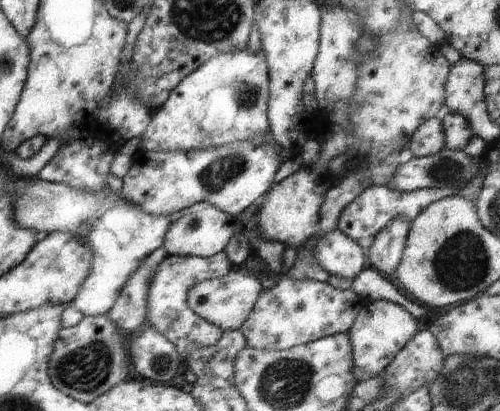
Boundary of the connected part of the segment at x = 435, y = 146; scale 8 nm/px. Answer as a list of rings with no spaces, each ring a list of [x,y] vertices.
[[[433,117],[421,122],[417,130],[413,131],[407,144],[407,151],[411,156],[428,157],[443,149],[444,142],[442,122],[437,117]]]

